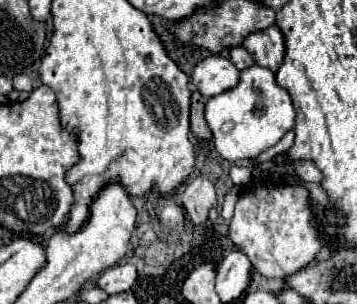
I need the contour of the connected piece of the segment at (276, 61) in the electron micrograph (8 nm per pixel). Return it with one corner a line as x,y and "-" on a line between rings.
277,25
249,33
243,39
243,47
249,51
249,55
257,65
267,67
273,73
277,71
277,67
281,65
281,59
285,57
285,39

